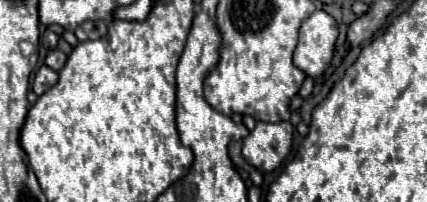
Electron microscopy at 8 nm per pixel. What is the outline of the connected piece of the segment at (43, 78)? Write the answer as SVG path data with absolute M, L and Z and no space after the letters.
M42 65L38 71L36 71L36 77L34 77L34 83L32 83L32 89L36 95L42 95L46 93L50 87L54 87L58 81L58 73L52 71L50 67Z

